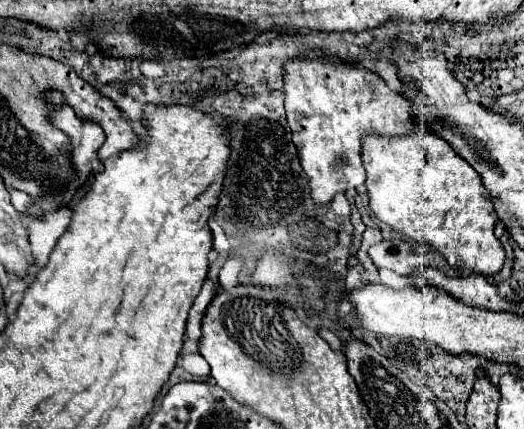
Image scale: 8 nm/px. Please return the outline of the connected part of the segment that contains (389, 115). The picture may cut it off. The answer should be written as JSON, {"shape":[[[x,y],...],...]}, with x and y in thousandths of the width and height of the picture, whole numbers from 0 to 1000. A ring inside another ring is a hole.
{"shape":[[[611,133],[546,138],[542,249],[576,394],[592,417],[595,464],[615,478],[626,478],[649,445],[656,450],[695,431],[691,315],[702,305],[725,315],[775,315],[798,296],[786,245],[763,217],[748,212],[718,170],[664,142]]]}

